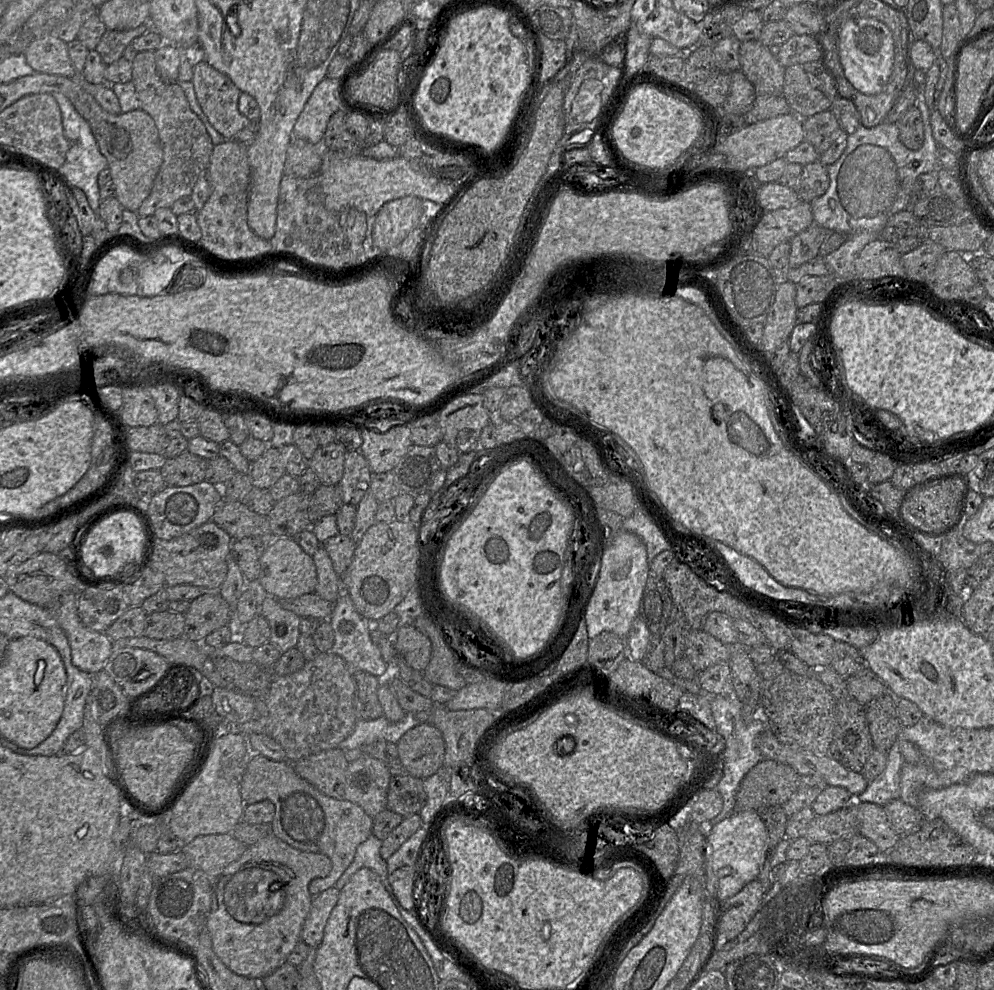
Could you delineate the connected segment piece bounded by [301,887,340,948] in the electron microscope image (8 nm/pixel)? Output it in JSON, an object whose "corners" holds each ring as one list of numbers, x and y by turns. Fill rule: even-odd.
{"corners":[[332,887,313,897,301,932,301,941,310,948,317,948,321,943,326,923,337,904,339,893,340,891]]}

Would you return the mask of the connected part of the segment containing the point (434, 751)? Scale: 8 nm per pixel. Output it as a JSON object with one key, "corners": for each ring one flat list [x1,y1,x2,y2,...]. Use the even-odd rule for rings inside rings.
{"corners":[[420,723,406,732,397,743,398,761,406,773,427,779,443,765,445,742,441,732,430,723]]}

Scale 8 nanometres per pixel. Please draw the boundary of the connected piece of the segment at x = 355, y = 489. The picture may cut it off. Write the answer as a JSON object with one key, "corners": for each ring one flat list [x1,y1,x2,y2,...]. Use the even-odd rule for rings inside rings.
{"corners":[[349,450,345,454,344,472,338,484,342,504,357,506,370,491,372,471,368,461,358,450]]}

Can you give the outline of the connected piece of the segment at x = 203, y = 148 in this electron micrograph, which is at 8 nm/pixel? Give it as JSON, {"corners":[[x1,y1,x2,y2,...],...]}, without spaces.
{"corners":[[137,52,132,61,132,83,140,109,154,120,163,149,163,161,148,197,137,210,139,217,153,216,160,208,171,208,175,201,191,196,193,188,209,166,214,145,200,118,190,108,179,81,166,82,156,68,155,52]]}

